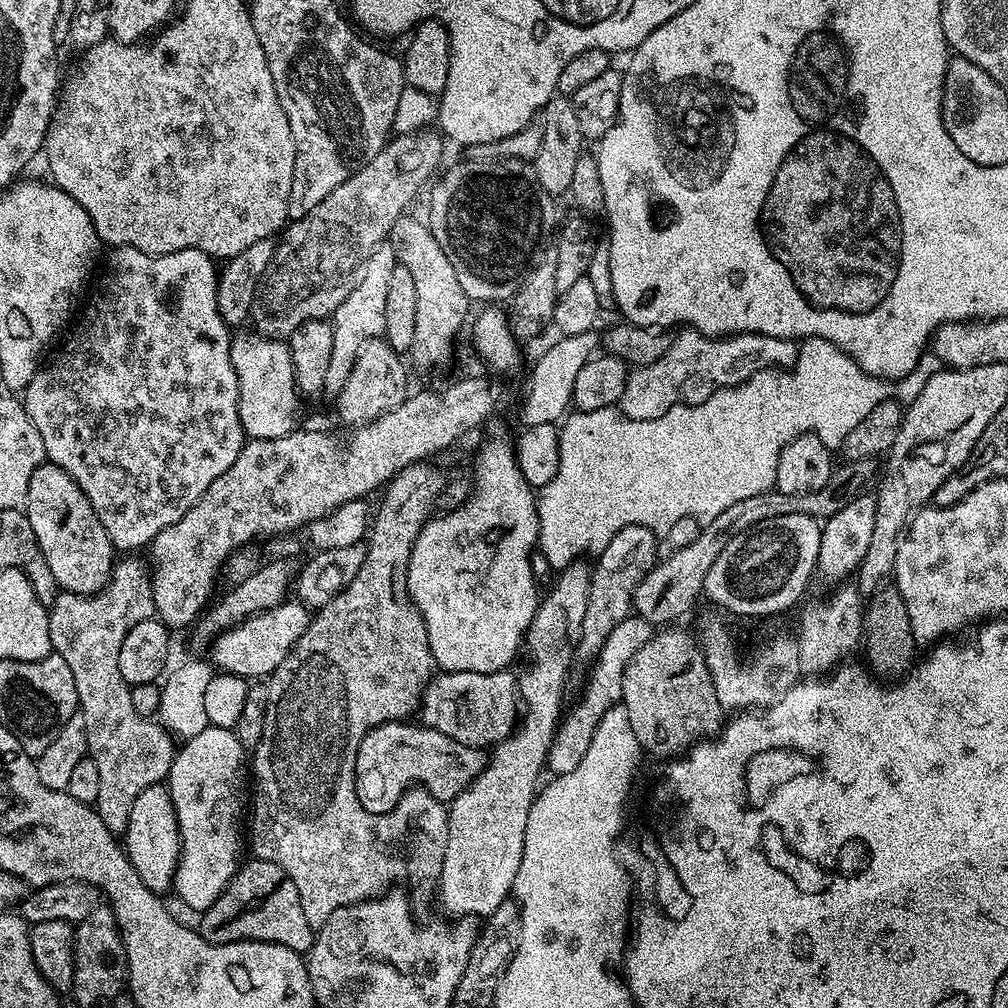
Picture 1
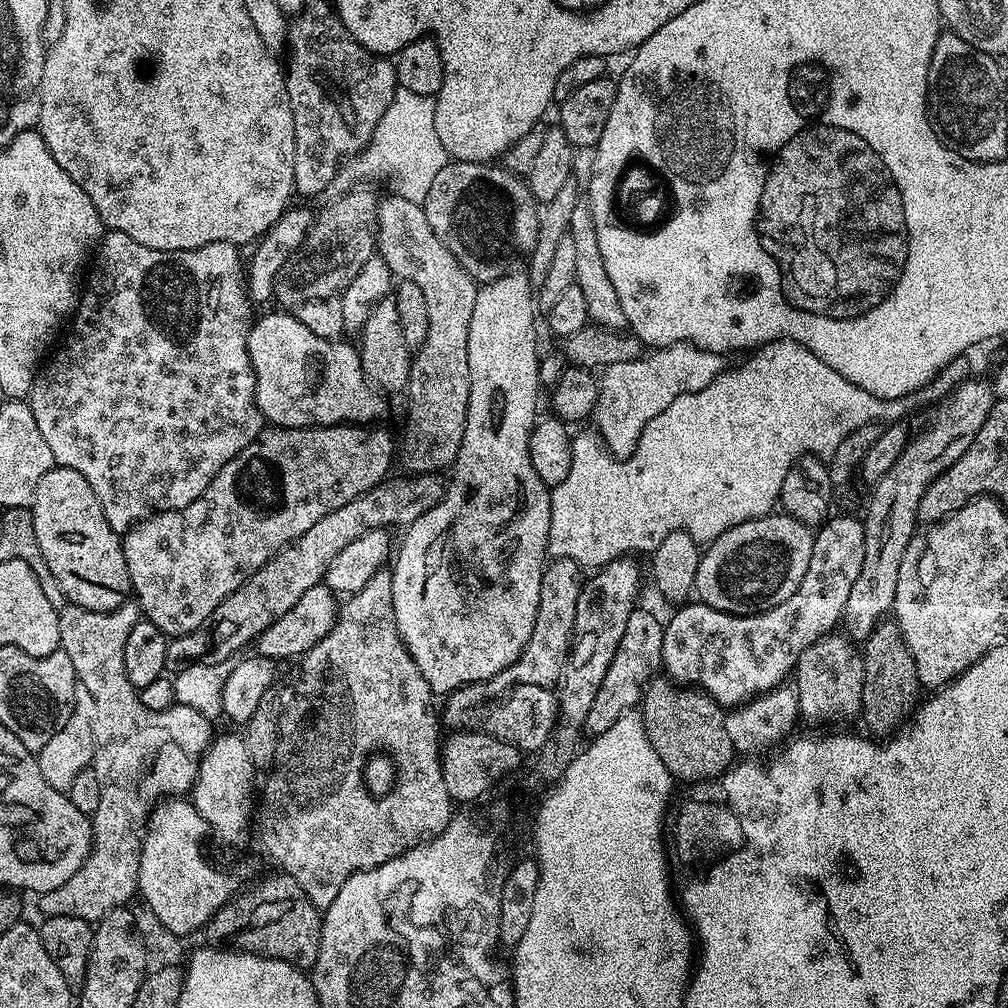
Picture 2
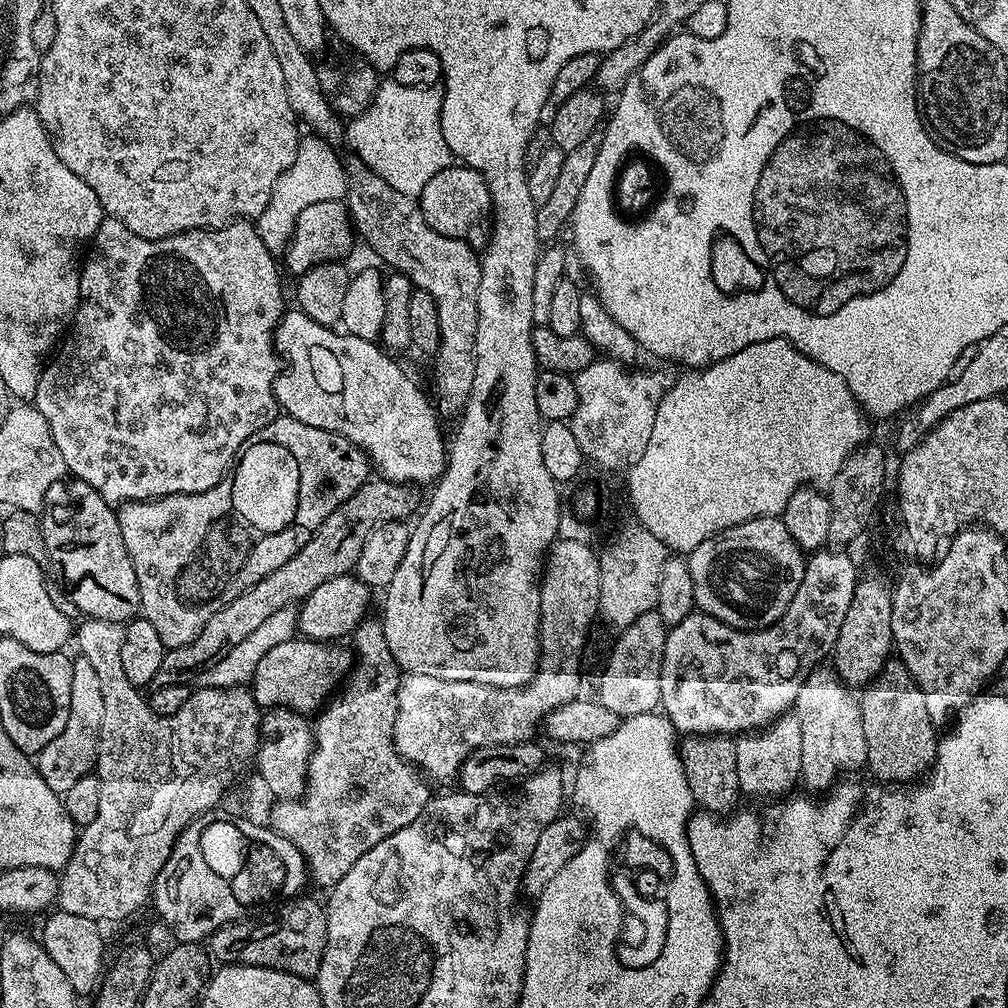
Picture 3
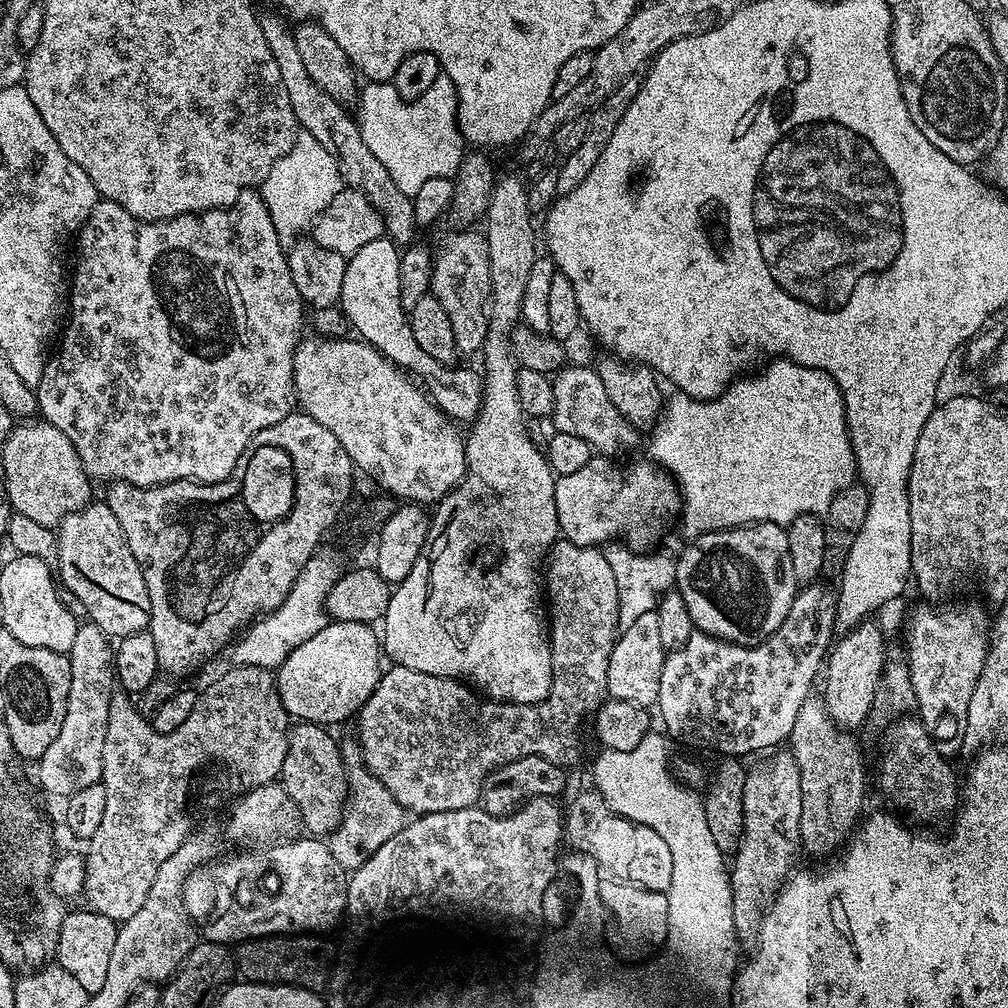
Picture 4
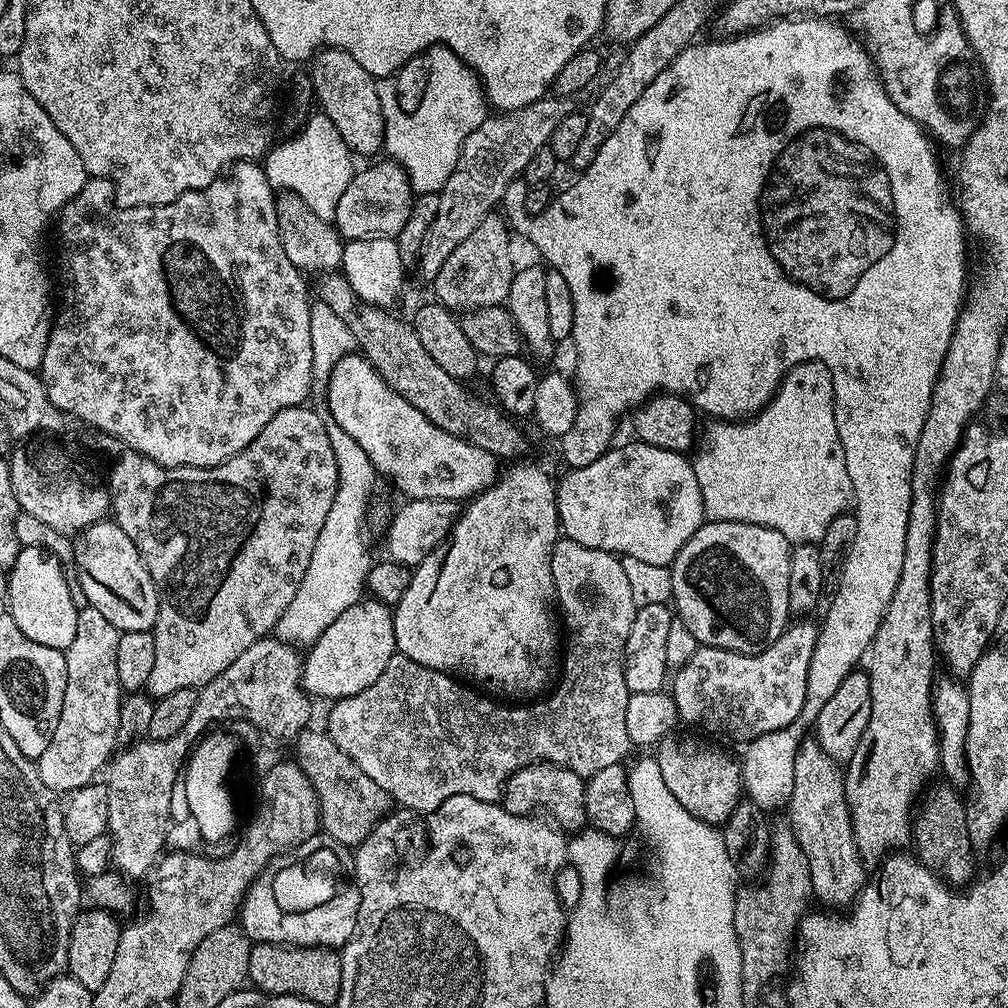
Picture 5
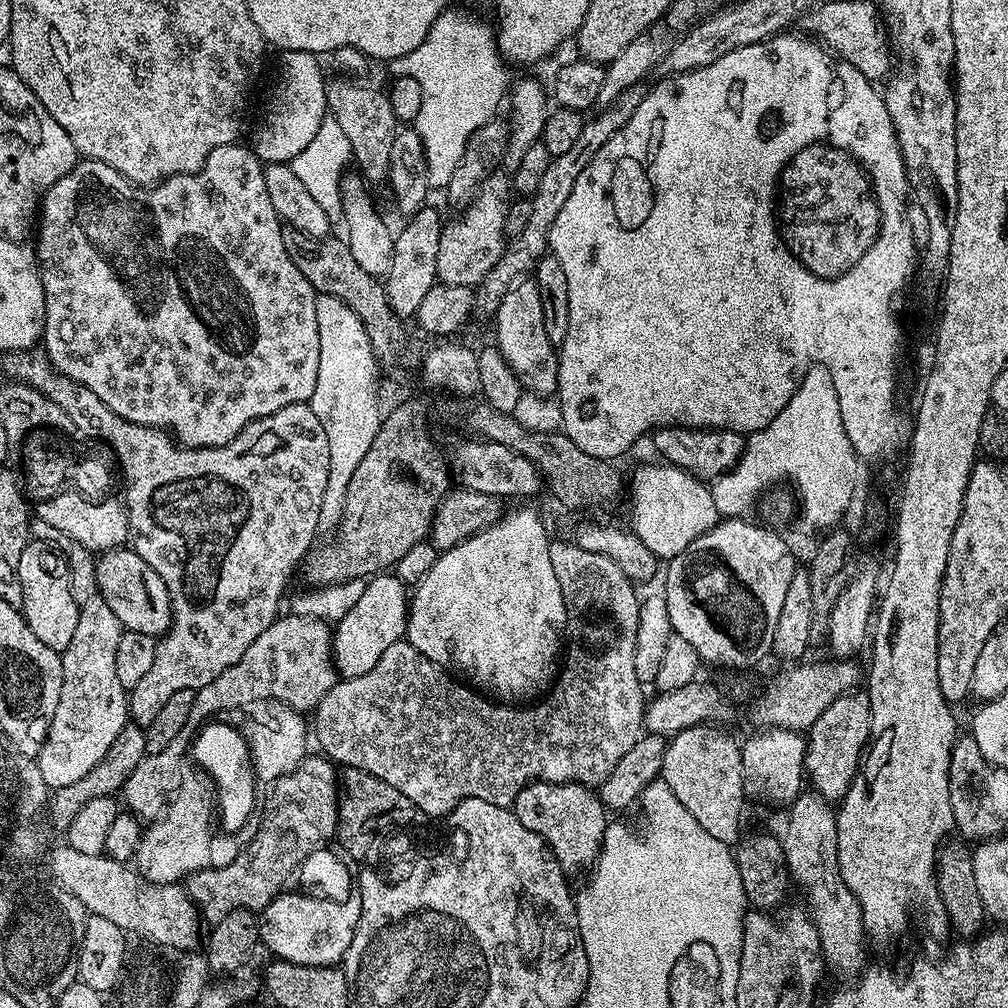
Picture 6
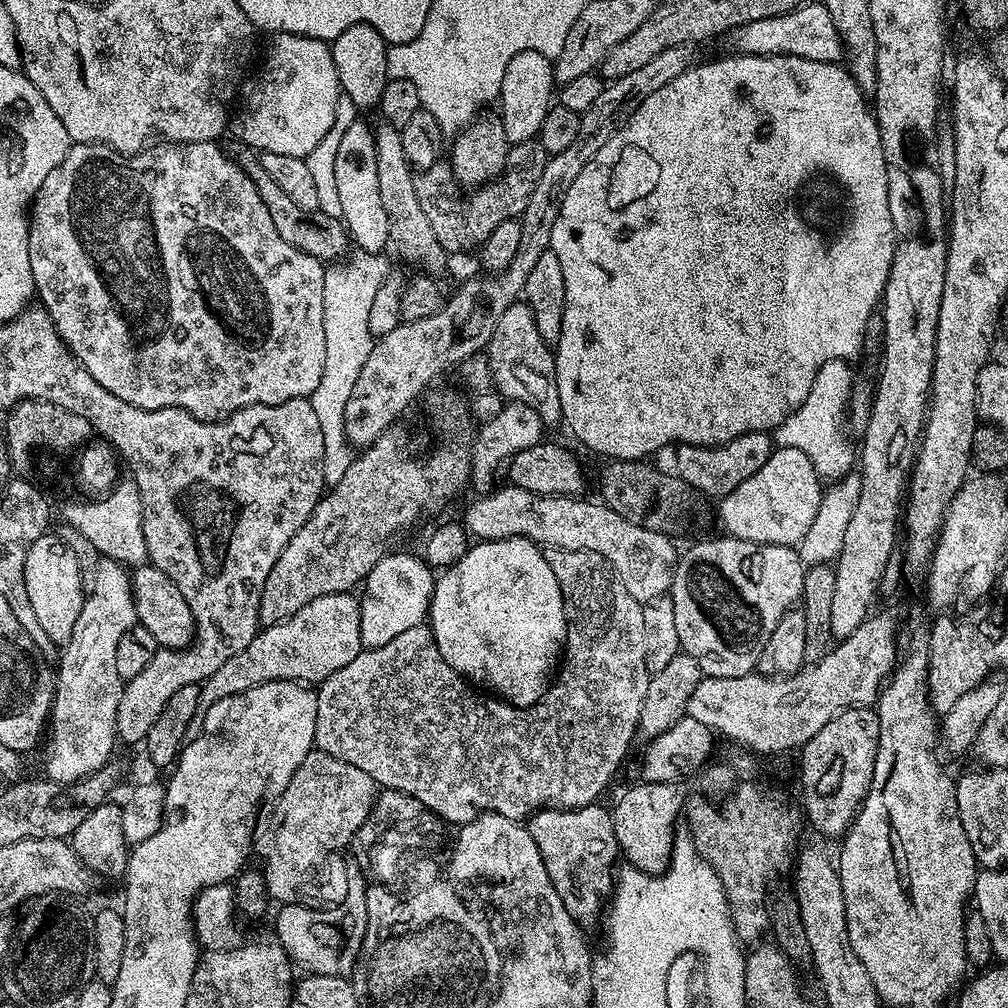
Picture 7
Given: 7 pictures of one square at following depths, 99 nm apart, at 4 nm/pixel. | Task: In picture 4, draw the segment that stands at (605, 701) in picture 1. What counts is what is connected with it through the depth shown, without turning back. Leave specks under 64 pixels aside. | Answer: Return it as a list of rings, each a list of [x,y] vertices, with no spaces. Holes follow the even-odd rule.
[[[653,611],[639,615],[617,635],[609,662],[607,695],[611,699],[645,706],[656,704],[658,686],[662,686],[662,666],[666,655],[659,629],[658,614]]]

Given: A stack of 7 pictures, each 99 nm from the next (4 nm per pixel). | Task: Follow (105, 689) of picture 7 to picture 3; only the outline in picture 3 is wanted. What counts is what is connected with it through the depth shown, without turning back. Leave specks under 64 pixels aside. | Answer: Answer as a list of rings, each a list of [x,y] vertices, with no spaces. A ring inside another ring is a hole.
[[[83,658],[73,659],[72,677],[70,678],[70,718],[66,718],[66,726],[62,726],[62,734],[54,738],[35,757],[34,763],[40,776],[50,786],[50,790],[64,793],[78,782],[78,778],[89,775],[93,771],[96,763],[96,745],[100,743],[100,727],[102,726],[102,686],[98,683],[98,674],[94,674],[94,666],[86,662]]]

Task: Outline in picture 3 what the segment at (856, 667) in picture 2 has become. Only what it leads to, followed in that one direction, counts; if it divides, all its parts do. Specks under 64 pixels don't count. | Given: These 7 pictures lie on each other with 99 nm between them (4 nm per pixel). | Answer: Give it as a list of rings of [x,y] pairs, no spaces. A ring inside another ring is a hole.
[[[817,666],[813,668],[812,673],[806,678],[806,682],[802,682],[802,690],[798,690],[798,698],[794,705],[794,715],[798,720],[799,729],[802,730],[802,766],[800,772],[802,784],[805,784],[808,788],[813,788],[816,792],[820,792],[816,794],[827,793],[845,774],[855,773],[852,772],[855,768],[863,769],[868,763],[868,759],[866,758],[866,734],[862,731],[862,710],[860,709],[857,693],[840,679],[840,675],[837,674],[835,670],[831,667],[824,667],[825,666]]]

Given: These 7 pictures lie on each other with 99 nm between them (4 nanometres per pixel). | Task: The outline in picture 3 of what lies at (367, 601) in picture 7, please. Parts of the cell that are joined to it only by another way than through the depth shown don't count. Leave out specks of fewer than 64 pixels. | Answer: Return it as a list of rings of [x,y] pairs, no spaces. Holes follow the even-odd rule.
[[[296,636],[274,646],[262,656],[250,681],[250,691],[257,704],[262,708],[291,708],[301,714],[319,713],[350,671],[349,649],[347,652],[340,646],[336,642],[321,642]]]

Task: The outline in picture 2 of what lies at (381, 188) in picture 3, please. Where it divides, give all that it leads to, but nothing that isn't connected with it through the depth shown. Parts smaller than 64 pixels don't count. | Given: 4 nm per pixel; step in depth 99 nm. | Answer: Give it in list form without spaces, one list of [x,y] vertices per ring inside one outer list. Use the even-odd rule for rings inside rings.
[[[395,194],[381,199],[376,205],[376,252],[386,262],[393,277],[414,282],[426,297],[426,314],[430,314],[430,327],[426,330],[426,342],[412,357],[412,369],[408,375],[406,396],[412,399],[408,408],[408,425],[404,428],[404,445],[398,448],[398,464],[408,474],[440,474],[451,469],[462,446],[462,434],[466,430],[466,414],[470,398],[470,317],[474,315],[474,298],[477,281],[442,246],[438,234],[430,230],[423,207]]]

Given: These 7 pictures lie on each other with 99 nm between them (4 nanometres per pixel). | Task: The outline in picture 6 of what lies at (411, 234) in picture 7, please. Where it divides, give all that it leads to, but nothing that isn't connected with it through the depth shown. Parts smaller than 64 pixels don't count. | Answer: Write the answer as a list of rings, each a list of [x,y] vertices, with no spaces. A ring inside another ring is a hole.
[[[340,78],[344,80],[332,80],[327,81],[328,85],[328,112],[338,125],[341,126],[342,132],[346,134],[346,138],[349,139],[349,146],[351,148],[351,159],[354,164],[357,164],[359,171],[362,173],[365,181],[369,185],[375,186],[375,184],[382,185],[388,179],[388,171],[390,170],[390,148],[394,143],[394,138],[398,131],[398,121],[394,110],[390,110],[390,102],[388,101],[387,91],[381,90],[380,92],[376,88],[371,88],[368,84],[359,84],[359,79],[356,78]]]

